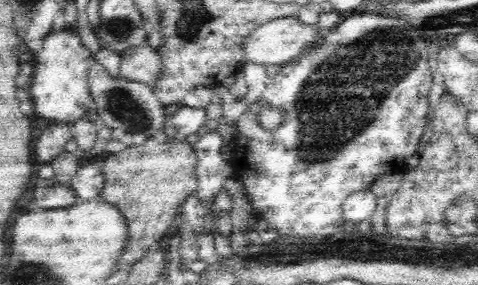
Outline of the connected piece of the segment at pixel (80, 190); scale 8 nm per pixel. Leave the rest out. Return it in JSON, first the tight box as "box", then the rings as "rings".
{"box":[69,157,105,201],"rings":[[[96,157],[86,162],[83,160],[77,168],[77,173],[69,183],[77,201],[89,201],[99,197],[99,193],[103,189],[103,183],[105,183],[103,170],[101,170],[103,163],[103,157]]]}

